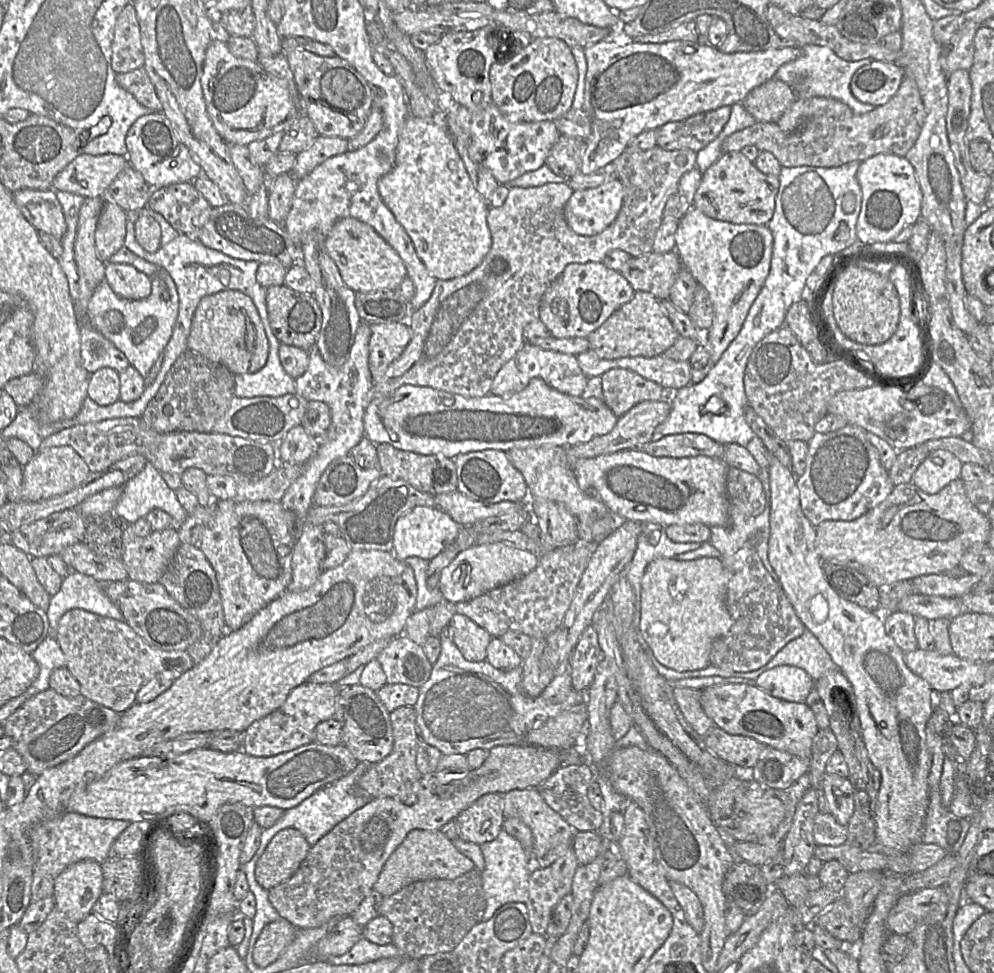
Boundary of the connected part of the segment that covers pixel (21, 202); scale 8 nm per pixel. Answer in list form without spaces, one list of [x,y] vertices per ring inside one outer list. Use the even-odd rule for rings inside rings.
[[[21,189],[13,193],[13,199],[25,219],[38,231],[62,239],[66,230],[63,209],[55,191]]]

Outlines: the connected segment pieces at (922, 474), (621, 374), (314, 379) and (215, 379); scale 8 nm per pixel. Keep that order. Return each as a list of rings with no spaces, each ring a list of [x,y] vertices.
[[[947,450],[930,452],[912,476],[911,483],[933,495],[951,481],[959,479],[963,463]]]
[[[614,368],[600,377],[602,400],[618,418],[640,402],[661,400],[671,394],[628,369]]]
[[[361,321],[347,361],[333,367],[327,364],[316,348],[309,350],[309,365],[305,373],[295,379],[296,393],[309,401],[322,401],[331,411],[331,423],[326,442],[316,448],[311,459],[304,464],[302,474],[286,490],[280,500],[282,506],[292,511],[298,522],[302,522],[313,506],[313,495],[325,469],[334,460],[348,456],[351,450],[364,437],[365,409],[374,397],[374,381],[369,370],[370,324]]]
[[[187,349],[176,359],[141,419],[147,427],[159,433],[212,433],[211,428],[226,413],[235,396],[234,387],[235,375],[229,369]]]

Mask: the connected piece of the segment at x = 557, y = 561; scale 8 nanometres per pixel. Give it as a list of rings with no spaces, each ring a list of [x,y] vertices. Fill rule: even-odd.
[[[578,540],[538,554],[538,564],[530,573],[470,601],[456,603],[456,613],[467,616],[494,638],[508,631],[520,632],[531,638],[547,638],[562,622],[597,546],[594,541]]]

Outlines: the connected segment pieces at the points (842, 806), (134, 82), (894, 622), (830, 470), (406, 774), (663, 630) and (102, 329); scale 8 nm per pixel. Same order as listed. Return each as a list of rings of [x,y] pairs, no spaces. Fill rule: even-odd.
[[[825,772],[822,776],[822,789],[830,814],[839,824],[847,827],[855,807],[853,785],[847,778]]]
[[[143,67],[117,74],[116,82],[122,89],[132,94],[140,104],[152,109],[154,113],[163,111],[155,87]]]
[[[894,611],[882,613],[886,633],[904,652],[916,650],[917,640],[914,634],[915,617],[909,613]]]
[[[847,424],[843,428],[829,433],[814,433],[808,441],[805,471],[797,477],[796,484],[803,514],[815,527],[826,520],[851,521],[857,519],[881,503],[894,488],[888,470],[880,462],[878,450],[868,439],[867,431],[853,424]]]
[[[403,706],[390,713],[393,730],[393,749],[381,761],[371,764],[357,782],[357,794],[372,799],[389,797],[405,805],[417,801],[419,781],[422,774],[416,767],[416,753],[419,740],[414,707]]]
[[[703,557],[689,561],[658,558],[651,561],[641,581],[640,632],[657,660],[676,671],[700,670],[711,665],[709,652],[712,642],[729,633],[733,618],[726,605],[727,572],[722,560]]]
[[[159,269],[156,275],[152,278],[150,295],[141,300],[128,300],[122,298],[113,291],[106,280],[101,282],[89,300],[87,307],[87,321],[94,329],[112,342],[117,349],[123,352],[130,365],[136,368],[143,378],[146,378],[151,367],[164,352],[165,347],[171,338],[174,324],[178,316],[178,310],[179,296],[176,285],[171,276],[164,269]],[[165,288],[170,292],[169,299],[162,298],[162,290]]]

